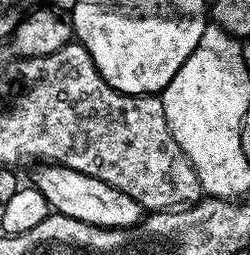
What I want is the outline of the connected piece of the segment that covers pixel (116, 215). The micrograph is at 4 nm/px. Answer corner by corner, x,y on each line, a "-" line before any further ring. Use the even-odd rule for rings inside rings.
46,163
31,180
32,187
42,192
50,209
58,216
75,218
79,222
87,222
100,228
135,228
143,219
143,209
135,198
107,186
107,182
99,182
99,178
91,178
87,174
79,174
70,168
62,168
59,164

